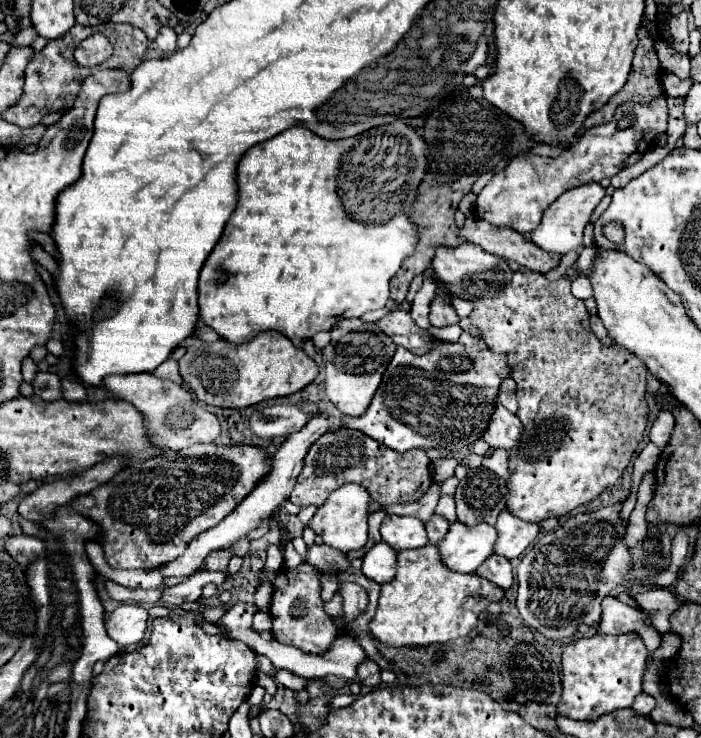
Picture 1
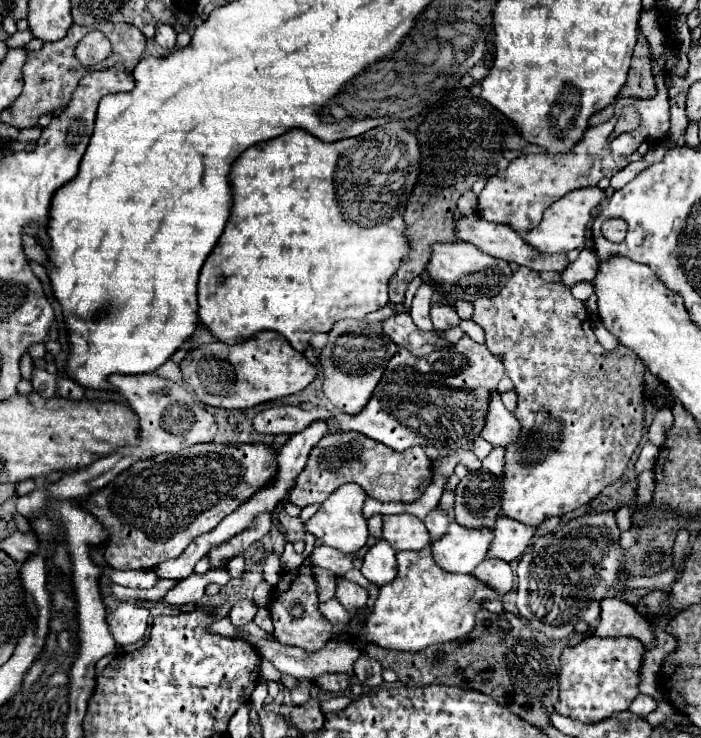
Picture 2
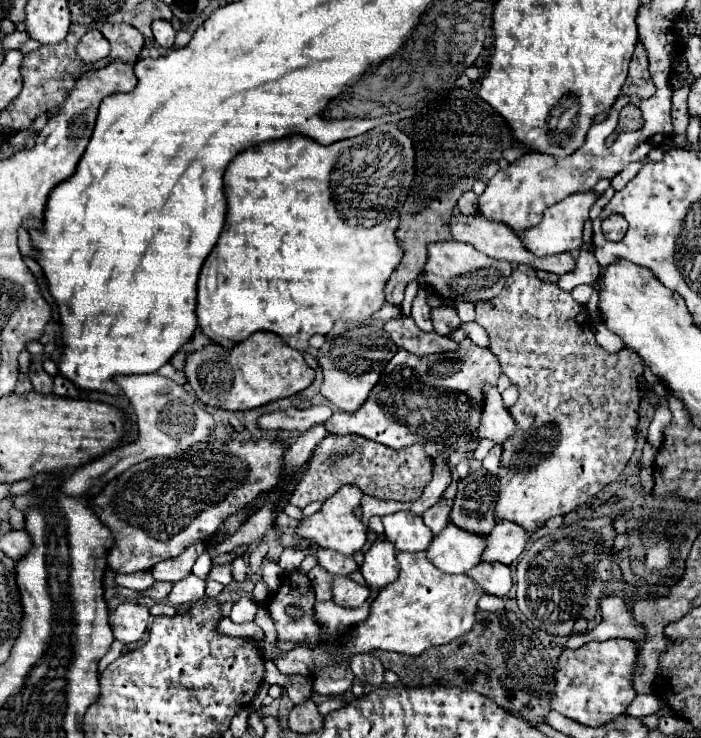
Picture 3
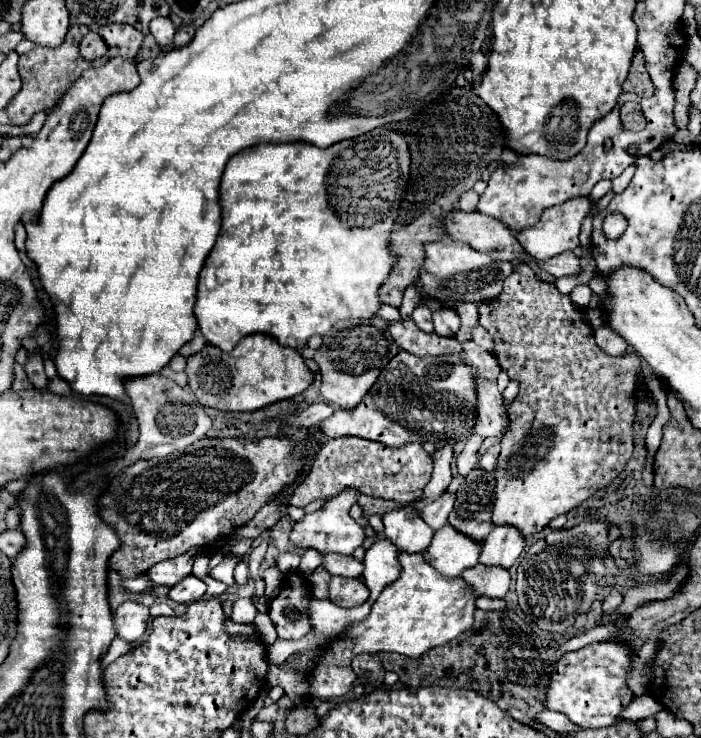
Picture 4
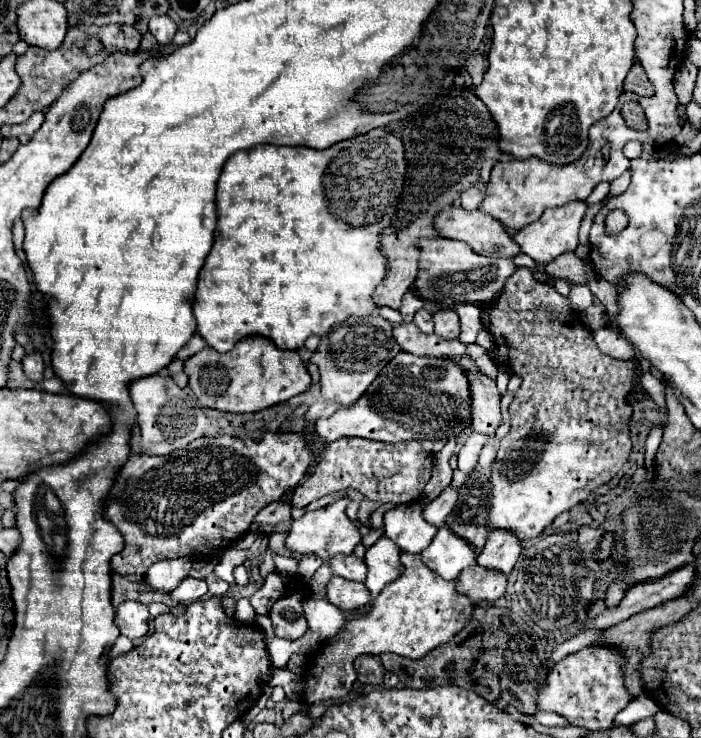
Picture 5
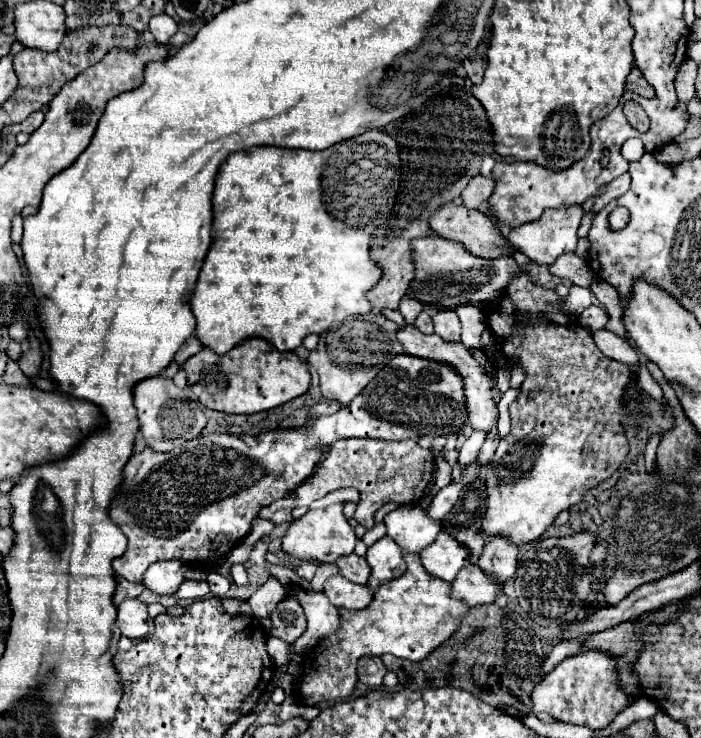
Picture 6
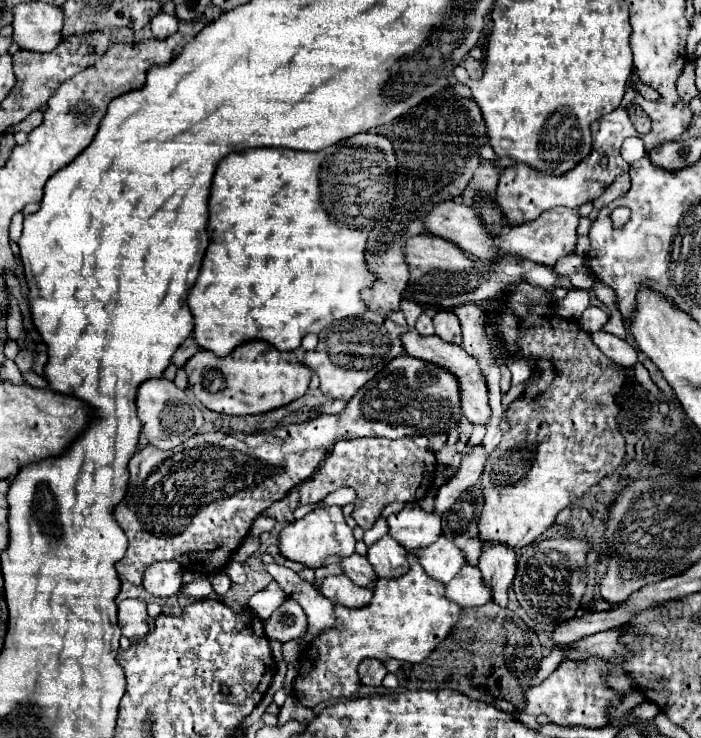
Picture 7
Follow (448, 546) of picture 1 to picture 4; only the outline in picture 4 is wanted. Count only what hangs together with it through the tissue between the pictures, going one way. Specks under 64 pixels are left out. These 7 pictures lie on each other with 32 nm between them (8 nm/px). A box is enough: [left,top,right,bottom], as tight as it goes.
[424,524,482,576]

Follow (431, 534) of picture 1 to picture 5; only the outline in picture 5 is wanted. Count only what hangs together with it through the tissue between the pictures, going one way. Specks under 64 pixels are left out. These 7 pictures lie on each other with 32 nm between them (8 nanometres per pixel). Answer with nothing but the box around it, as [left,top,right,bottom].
[424,488,458,528]

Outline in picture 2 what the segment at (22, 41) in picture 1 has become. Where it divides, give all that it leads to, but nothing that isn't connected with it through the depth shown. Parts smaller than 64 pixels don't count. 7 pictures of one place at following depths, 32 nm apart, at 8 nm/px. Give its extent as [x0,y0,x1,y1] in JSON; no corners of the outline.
[6,30,34,48]

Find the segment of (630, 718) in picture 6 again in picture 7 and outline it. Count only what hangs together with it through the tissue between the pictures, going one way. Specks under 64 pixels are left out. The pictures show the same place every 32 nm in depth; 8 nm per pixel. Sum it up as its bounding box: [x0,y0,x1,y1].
[634,700,660,720]

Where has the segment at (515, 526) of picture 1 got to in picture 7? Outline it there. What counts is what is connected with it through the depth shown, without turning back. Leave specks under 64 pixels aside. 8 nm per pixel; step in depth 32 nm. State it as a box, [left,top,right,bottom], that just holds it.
[478,544,516,606]

